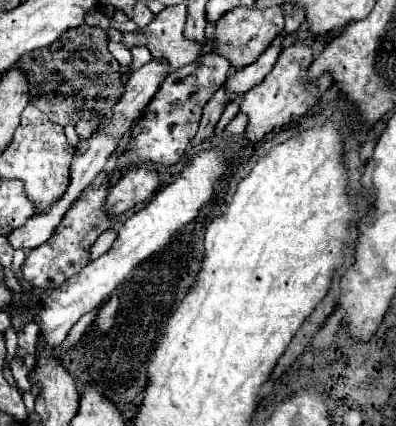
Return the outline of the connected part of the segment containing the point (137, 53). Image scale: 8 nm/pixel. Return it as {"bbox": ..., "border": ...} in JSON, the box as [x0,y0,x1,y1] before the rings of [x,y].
{"bbox":[129,46,151,70],"border":[[[135,46],[133,48],[133,62],[129,66],[129,70],[135,70],[135,68],[141,68],[143,64],[147,64],[151,60],[151,52],[147,50],[147,46]]]}

